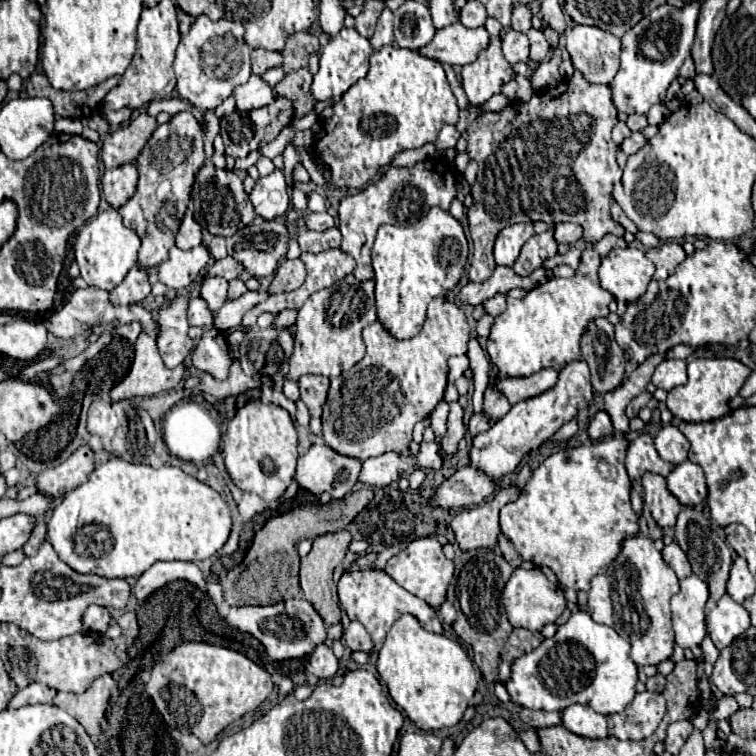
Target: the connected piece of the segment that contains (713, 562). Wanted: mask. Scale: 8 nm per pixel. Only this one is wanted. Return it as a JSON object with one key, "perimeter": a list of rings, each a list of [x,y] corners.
{"perimeter":[[[684,504],[680,506],[680,514],[678,514],[678,522],[676,522],[676,542],[688,554],[694,574],[700,576],[702,580],[706,580],[710,586],[710,598],[706,604],[706,614],[708,614],[716,606],[716,602],[726,594],[726,582],[728,582],[728,574],[730,574],[730,566],[732,566],[732,550],[724,540],[720,540],[720,536],[716,532],[712,532],[710,520],[702,514],[700,508],[684,506]]]}

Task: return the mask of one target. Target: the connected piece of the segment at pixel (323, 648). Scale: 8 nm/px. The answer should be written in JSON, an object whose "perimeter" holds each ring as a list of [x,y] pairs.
{"perimeter":[[[320,644],[308,658],[308,664],[306,664],[306,672],[318,676],[320,680],[328,680],[328,678],[334,678],[338,670],[338,658],[334,656],[332,648],[328,648],[326,644]]]}

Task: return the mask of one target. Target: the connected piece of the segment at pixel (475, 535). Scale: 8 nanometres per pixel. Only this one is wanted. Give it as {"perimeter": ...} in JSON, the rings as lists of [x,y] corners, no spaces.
{"perimeter":[[[510,486],[508,490],[500,490],[492,502],[462,510],[450,524],[460,550],[492,548],[500,534],[500,508],[516,500],[516,496],[516,488]]]}

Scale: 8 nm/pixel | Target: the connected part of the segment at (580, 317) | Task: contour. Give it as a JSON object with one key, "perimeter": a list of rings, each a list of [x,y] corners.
{"perimeter":[[[586,246],[572,278],[550,278],[524,298],[506,298],[508,306],[496,316],[486,348],[500,376],[530,376],[542,368],[560,370],[564,364],[580,360],[580,340],[586,326],[596,318],[606,318],[610,312],[608,304],[614,300],[598,282],[600,262],[600,254],[592,246]]]}

